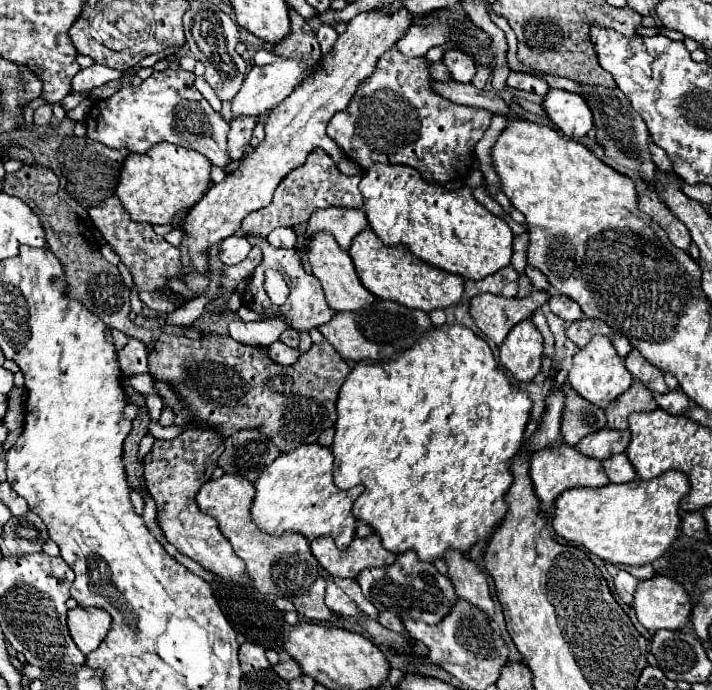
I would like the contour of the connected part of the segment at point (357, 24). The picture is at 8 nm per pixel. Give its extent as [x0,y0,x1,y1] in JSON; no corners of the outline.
[181,5,411,271]

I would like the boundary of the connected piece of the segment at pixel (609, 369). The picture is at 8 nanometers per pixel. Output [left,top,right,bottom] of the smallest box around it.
[569,335,633,409]

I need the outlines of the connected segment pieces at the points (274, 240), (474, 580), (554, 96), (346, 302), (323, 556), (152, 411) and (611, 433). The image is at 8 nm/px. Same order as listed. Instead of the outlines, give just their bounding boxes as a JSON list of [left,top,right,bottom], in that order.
[[267,227,297,249],[445,555,493,619],[543,89,593,141],[309,233,377,313],[311,533,395,579],[145,395,163,423],[577,429,631,461]]

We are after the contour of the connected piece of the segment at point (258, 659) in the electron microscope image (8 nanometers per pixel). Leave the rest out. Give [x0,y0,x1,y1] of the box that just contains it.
[239,643,269,673]

